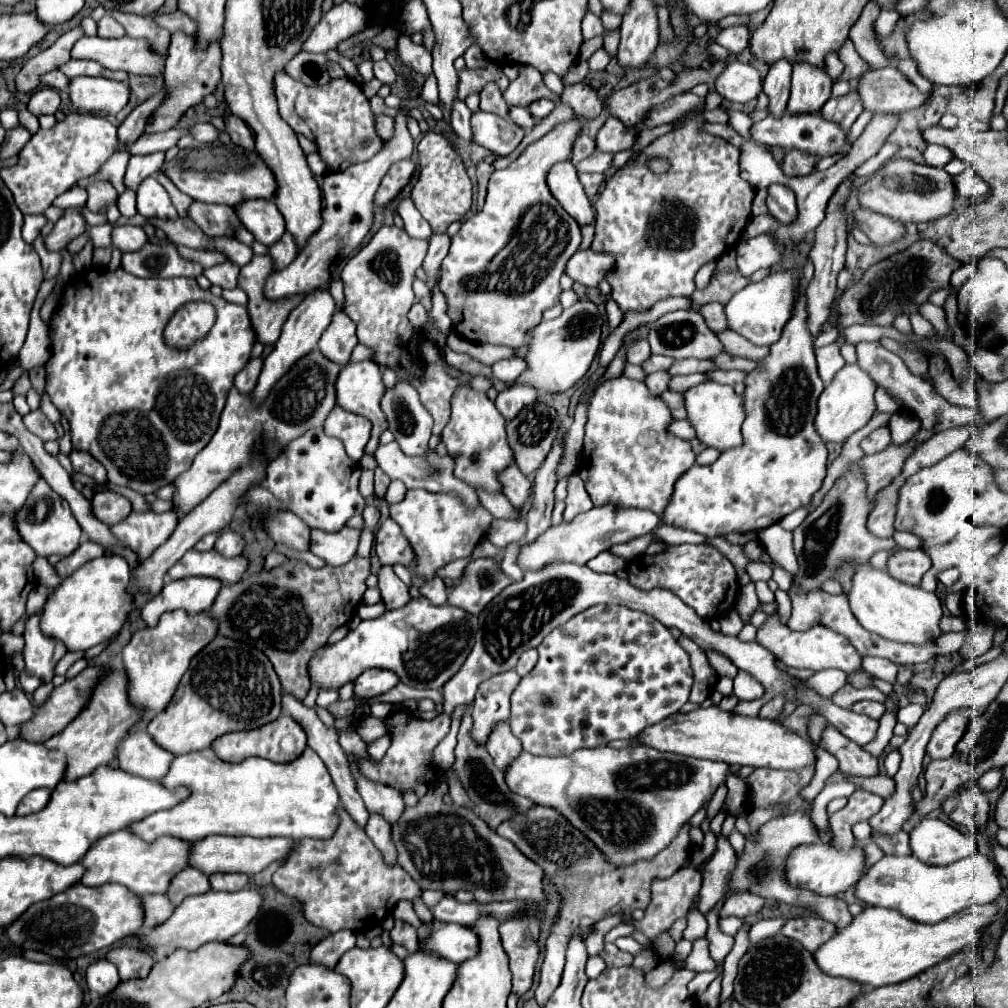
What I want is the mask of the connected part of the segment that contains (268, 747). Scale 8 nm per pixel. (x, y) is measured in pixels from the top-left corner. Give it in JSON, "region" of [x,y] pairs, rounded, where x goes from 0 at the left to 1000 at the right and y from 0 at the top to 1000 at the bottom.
{"region":[[[278,710],[274,716],[268,716],[266,720],[260,720],[260,722],[254,722],[254,724],[222,728],[222,730],[214,732],[208,742],[216,748],[218,754],[230,756],[230,758],[242,756],[248,750],[266,752],[268,756],[274,756],[274,758],[286,758],[286,756],[300,750],[300,744],[304,742],[304,732],[302,732],[302,724],[298,724],[298,720],[290,712]]]}

